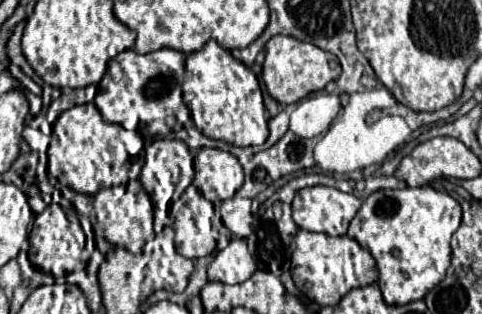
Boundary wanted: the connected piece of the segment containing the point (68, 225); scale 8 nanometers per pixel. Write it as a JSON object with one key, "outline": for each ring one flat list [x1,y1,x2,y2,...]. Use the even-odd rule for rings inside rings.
{"outline":[[51,203,46,206,42,214,36,216,32,232,29,233,30,249,28,258,30,262,40,268,42,272,52,274,54,278,64,278,70,272,78,272,86,268,86,262,82,260,81,254,85,245,85,234,82,230,76,213,71,213,71,220,59,204]]}

